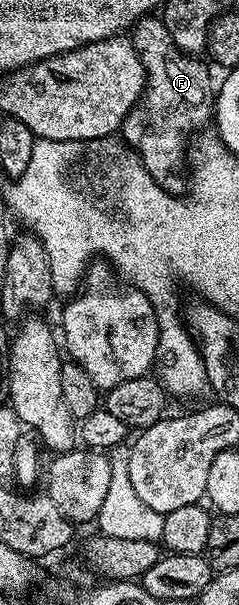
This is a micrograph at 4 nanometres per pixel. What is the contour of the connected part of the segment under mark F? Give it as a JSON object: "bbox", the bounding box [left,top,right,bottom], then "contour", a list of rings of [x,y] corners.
{"bbox":[121,16,216,196],"contour":[[[148,16],[141,19],[140,22],[136,22],[129,37],[135,45],[135,51],[141,56],[141,64],[147,73],[147,86],[143,90],[139,102],[123,121],[121,138],[124,138],[135,149],[132,150],[134,157],[138,158],[139,163],[145,168],[145,172],[149,172],[152,180],[163,190],[179,196],[189,186],[188,175],[185,172],[183,175],[182,170],[183,161],[185,164],[189,158],[189,143],[192,141],[193,135],[202,131],[206,127],[203,125],[206,122],[208,125],[213,118],[216,91],[212,89],[211,78],[207,75],[208,63],[206,61],[204,61],[205,63],[199,62],[203,60],[198,57],[183,54],[177,48],[177,44],[173,42],[169,28],[165,28],[162,17],[159,16]]]}

